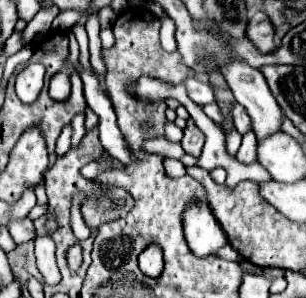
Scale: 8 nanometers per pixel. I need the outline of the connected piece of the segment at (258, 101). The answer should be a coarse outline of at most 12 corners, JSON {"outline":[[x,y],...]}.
{"outline":[[231,59],[221,73],[247,109],[259,139],[281,129],[259,69]]}

